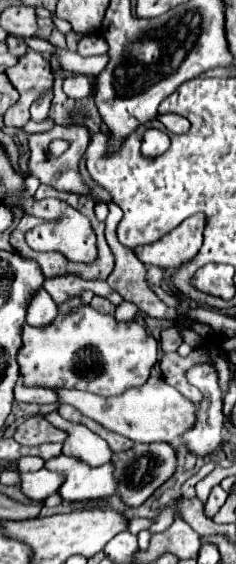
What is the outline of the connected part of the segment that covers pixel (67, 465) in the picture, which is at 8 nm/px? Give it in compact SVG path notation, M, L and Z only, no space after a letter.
M56 456L44 464L44 468L66 476L60 496L68 502L110 498L116 494L116 478L112 474L112 462L92 468L74 456Z

